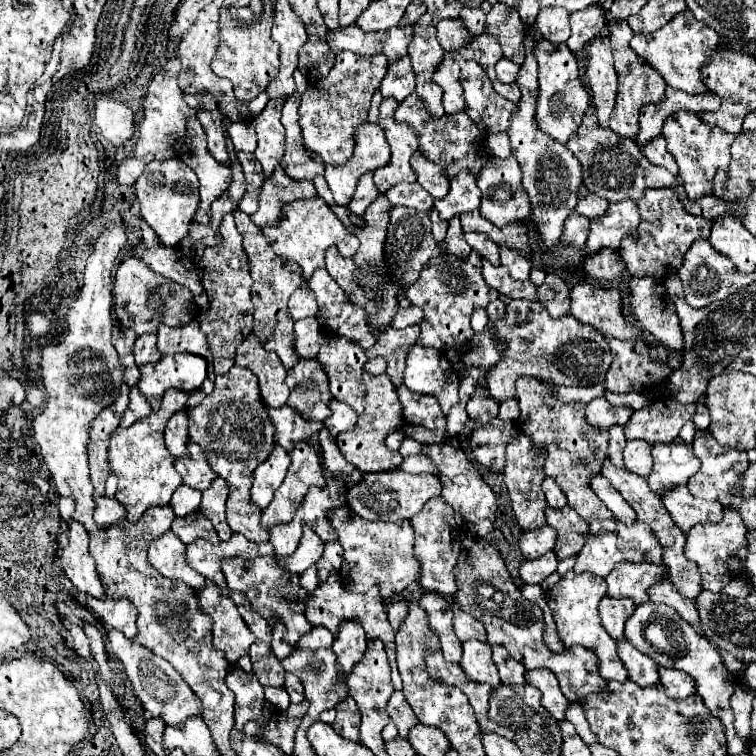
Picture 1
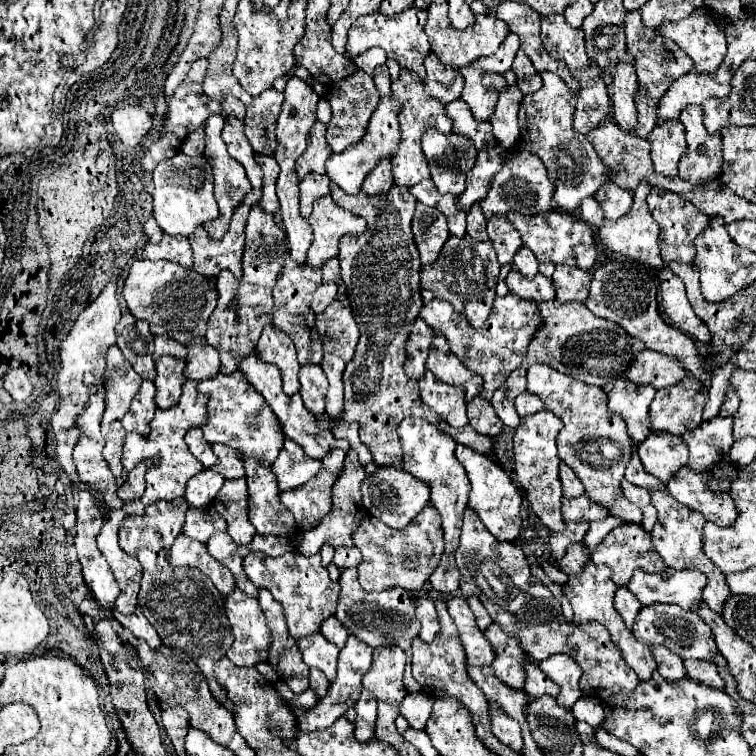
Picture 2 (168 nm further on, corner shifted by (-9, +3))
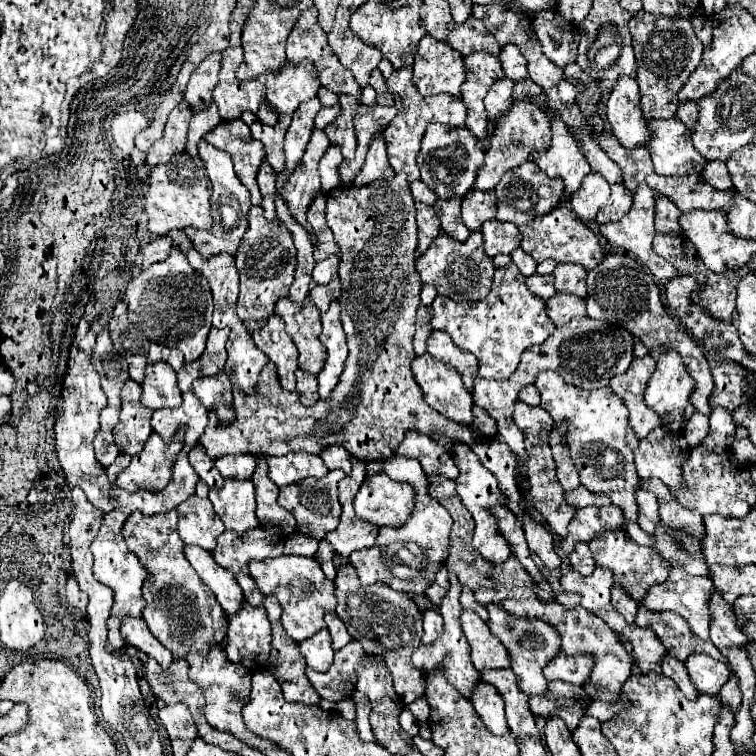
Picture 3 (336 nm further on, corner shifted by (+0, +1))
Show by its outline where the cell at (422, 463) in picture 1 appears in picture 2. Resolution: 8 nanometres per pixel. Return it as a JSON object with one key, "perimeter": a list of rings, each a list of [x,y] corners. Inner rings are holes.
{"perimeter":[[[405,418],[399,426],[399,438],[403,444],[403,468],[413,474],[415,478],[431,484],[431,504],[439,510],[443,518],[443,530],[445,530],[445,552],[431,574],[429,582],[435,590],[453,594],[459,590],[459,570],[455,566],[455,550],[459,546],[461,536],[461,516],[467,508],[467,498],[471,492],[471,482],[465,474],[465,468],[459,464],[455,456],[455,440],[449,434],[443,434],[435,424],[425,422],[423,418]]]}

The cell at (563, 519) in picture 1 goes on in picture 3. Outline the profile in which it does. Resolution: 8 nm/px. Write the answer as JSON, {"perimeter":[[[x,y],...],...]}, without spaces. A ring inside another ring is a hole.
{"perimeter":[[[578,486],[576,490],[570,490],[570,492],[566,492],[564,496],[566,496],[566,502],[568,502],[570,506],[574,506],[576,510],[578,510],[578,508],[586,508],[586,506],[590,506],[590,504],[594,504],[594,506],[606,506],[606,504],[610,504],[610,498],[608,498],[608,496],[588,492],[584,486]]]}

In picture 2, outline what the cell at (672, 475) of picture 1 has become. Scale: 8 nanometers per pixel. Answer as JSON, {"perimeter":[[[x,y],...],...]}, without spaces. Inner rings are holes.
{"perimeter":[[[715,416],[713,420],[705,420],[699,428],[683,434],[683,440],[689,448],[687,466],[695,466],[695,470],[703,470],[705,466],[705,470],[709,470],[729,454],[735,442],[733,416]]]}

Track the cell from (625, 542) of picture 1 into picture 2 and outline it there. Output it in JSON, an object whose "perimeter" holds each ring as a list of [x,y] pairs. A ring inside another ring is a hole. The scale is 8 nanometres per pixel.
{"perimeter":[[[625,524],[625,526],[619,526],[615,530],[611,530],[603,542],[593,550],[591,554],[591,560],[595,564],[607,564],[611,568],[611,580],[617,584],[617,586],[627,586],[631,576],[633,576],[633,570],[635,568],[641,568],[643,572],[661,572],[667,568],[667,564],[663,562],[663,558],[659,558],[657,550],[651,546],[651,538],[649,538],[649,532],[645,532],[639,524]]]}

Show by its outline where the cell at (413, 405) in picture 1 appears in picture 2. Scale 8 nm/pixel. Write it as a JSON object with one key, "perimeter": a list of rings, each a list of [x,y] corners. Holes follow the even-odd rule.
{"perimeter":[[[429,370],[419,380],[421,398],[427,406],[431,406],[449,426],[463,428],[469,424],[465,414],[465,392],[459,386],[449,386],[437,380]]]}

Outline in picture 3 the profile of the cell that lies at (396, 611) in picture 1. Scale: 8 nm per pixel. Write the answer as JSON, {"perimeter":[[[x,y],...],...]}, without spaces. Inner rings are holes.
{"perimeter":[[[432,608],[424,610],[422,614],[422,620],[424,620],[424,636],[422,636],[422,644],[432,644],[440,632],[442,632],[442,616],[440,612],[434,612]]]}

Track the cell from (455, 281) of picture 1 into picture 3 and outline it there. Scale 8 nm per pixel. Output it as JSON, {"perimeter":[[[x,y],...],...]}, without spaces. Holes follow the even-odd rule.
{"perimeter":[[[472,232],[466,242],[458,242],[458,240],[450,238],[448,234],[440,234],[434,240],[434,244],[428,248],[428,252],[416,260],[416,272],[420,274],[420,280],[424,284],[434,284],[438,294],[448,294],[450,298],[454,298],[452,294],[456,294],[456,302],[476,301],[482,299],[482,294],[488,294],[494,270],[496,268],[492,264],[492,258],[486,256],[486,252],[484,252],[484,240],[482,240],[480,232]]]}

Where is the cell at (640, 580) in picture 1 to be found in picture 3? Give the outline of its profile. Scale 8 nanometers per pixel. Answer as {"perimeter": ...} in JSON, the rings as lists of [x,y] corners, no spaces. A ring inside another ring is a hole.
{"perimeter":[[[676,568],[670,572],[666,582],[654,584],[654,588],[650,588],[650,592],[646,592],[646,596],[640,600],[640,606],[646,606],[650,610],[672,610],[672,612],[680,614],[690,624],[692,632],[706,640],[708,638],[708,626],[710,626],[708,600],[710,600],[712,590],[714,590],[714,584],[706,576],[690,576],[690,574]]]}

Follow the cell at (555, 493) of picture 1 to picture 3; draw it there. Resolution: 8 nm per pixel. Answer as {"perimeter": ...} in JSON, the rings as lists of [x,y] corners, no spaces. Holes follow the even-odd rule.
{"perimeter":[[[554,426],[554,430],[550,432],[550,448],[552,448],[552,454],[554,454],[558,480],[560,480],[562,488],[564,490],[574,490],[574,488],[580,486],[580,478],[578,478],[578,470],[576,470],[572,458],[568,456],[562,434],[564,434],[564,428]]]}

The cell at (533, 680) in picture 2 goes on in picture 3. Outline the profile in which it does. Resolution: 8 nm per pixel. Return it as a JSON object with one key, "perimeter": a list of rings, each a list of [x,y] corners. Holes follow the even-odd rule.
{"perimeter":[[[554,680],[542,696],[530,696],[530,710],[536,716],[560,716],[570,730],[582,720],[582,710],[590,704],[590,698],[580,686]]]}

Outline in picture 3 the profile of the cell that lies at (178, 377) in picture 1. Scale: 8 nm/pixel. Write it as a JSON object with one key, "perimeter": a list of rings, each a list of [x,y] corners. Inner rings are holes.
{"perimeter":[[[154,362],[146,366],[146,378],[142,382],[142,404],[158,408],[176,408],[180,406],[180,390],[176,384],[176,372],[166,362]]]}

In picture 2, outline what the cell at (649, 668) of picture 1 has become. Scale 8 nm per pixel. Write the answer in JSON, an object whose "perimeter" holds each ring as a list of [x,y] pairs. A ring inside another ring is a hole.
{"perimeter":[[[653,646],[651,650],[657,660],[657,670],[659,670],[659,674],[663,674],[663,678],[669,678],[673,682],[673,680],[681,680],[687,676],[683,660],[677,654],[673,654],[669,648]]]}

